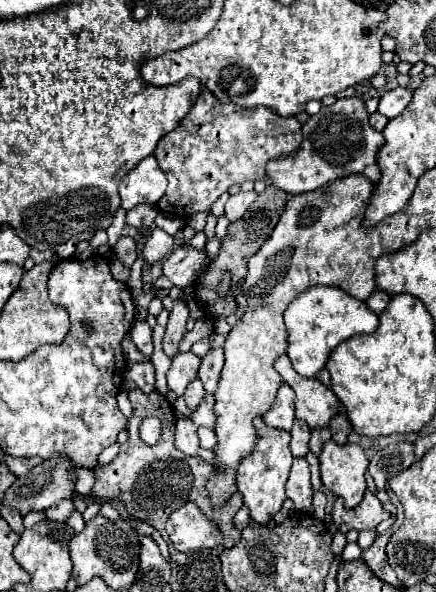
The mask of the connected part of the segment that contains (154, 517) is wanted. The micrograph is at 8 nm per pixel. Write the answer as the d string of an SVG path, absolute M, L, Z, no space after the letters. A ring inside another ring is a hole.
M134 388L128 394L128 398L130 398L132 410L134 410L130 420L128 420L128 436L130 438L124 446L120 446L120 454L116 456L114 462L110 462L108 466L96 466L94 468L96 484L92 488L92 494L98 496L98 498L122 500L132 516L136 516L140 520L146 520L156 530L160 530L168 544L170 544L170 540L168 540L168 534L164 532L168 516L176 508L182 508L182 504L194 502L208 518L212 518L220 526L220 532L224 534L224 544L216 546L214 552L220 554L222 550L232 548L240 538L240 532L234 528L232 518L234 518L236 510L242 506L242 494L234 492L220 510L212 508L210 492L206 490L206 484L218 472L208 462L204 462L200 456L186 456L184 452L180 452L174 446L176 418L174 418L174 412L172 412L172 404L160 392L144 394L140 388ZM160 412L162 412L162 424L164 424L164 438L156 446L148 446L146 442L140 440L140 424L142 424L144 418L158 416Z

